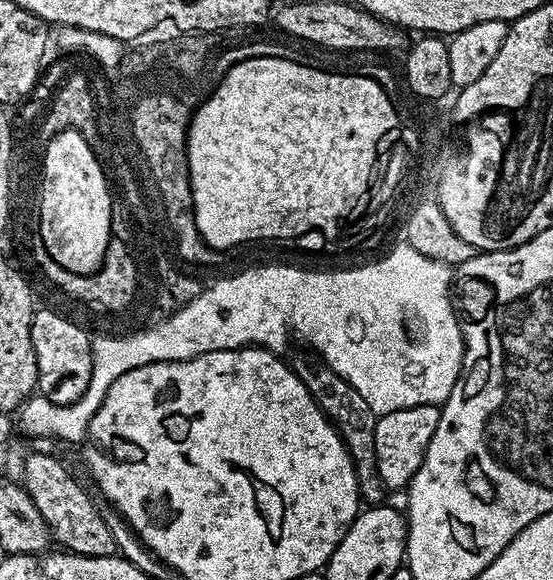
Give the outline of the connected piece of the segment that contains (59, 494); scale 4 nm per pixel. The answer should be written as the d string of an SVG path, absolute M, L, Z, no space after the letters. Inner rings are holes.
M34 453L24 461L24 488L50 528L50 536L59 546L71 553L85 557L115 556L116 546L112 539L110 521L102 518L94 501L82 490L82 485L57 461L46 453Z

